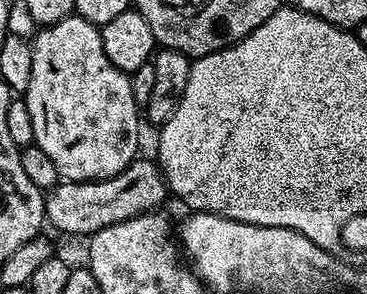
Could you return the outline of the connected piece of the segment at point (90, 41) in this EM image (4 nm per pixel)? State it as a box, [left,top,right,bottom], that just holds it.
[22,16,142,182]

